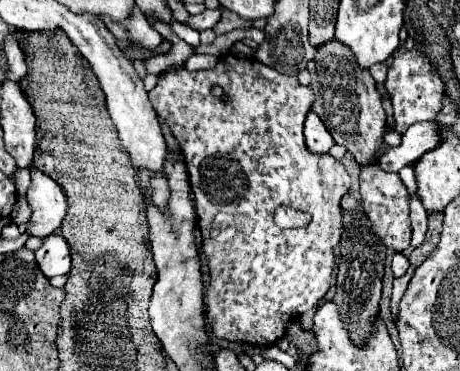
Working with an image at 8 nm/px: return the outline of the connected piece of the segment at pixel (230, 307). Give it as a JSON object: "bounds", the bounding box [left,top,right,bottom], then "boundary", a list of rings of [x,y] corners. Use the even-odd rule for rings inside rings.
{"bounds":[149,55,349,347],"boundary":[[[221,55],[217,65],[213,69],[207,71],[197,71],[191,73],[187,69],[177,69],[173,73],[163,73],[159,77],[157,87],[149,93],[151,105],[157,111],[159,117],[165,119],[165,123],[171,127],[175,139],[179,141],[179,147],[185,155],[185,163],[187,163],[187,171],[189,171],[189,181],[191,181],[191,191],[195,195],[195,207],[197,207],[197,215],[199,215],[199,229],[201,229],[201,247],[203,253],[209,259],[209,287],[205,293],[205,305],[207,305],[207,319],[211,323],[211,329],[215,333],[215,337],[219,339],[227,339],[227,341],[235,341],[235,343],[249,343],[249,345],[257,345],[257,347],[267,347],[277,343],[281,337],[285,337],[287,331],[287,323],[293,321],[295,317],[299,317],[301,313],[313,309],[319,305],[319,301],[325,297],[325,293],[331,287],[331,277],[333,277],[333,269],[335,269],[335,255],[333,255],[333,247],[339,243],[341,237],[341,207],[339,201],[341,197],[349,191],[349,175],[345,171],[345,167],[333,159],[331,155],[311,155],[303,143],[303,121],[315,101],[315,95],[309,87],[299,85],[295,75],[283,75],[259,61],[253,59],[239,59],[235,55]],[[211,87],[223,87],[225,95],[229,97],[227,103],[219,101],[217,97],[211,95]],[[279,205],[291,205],[299,211],[309,211],[311,213],[311,223],[303,229],[279,229],[273,221],[273,213]]]}

